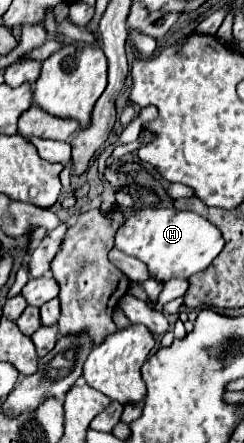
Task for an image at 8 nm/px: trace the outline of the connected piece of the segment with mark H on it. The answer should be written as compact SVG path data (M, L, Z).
M134 209L130 217L116 231L116 245L126 255L140 259L150 277L166 283L170 279L188 279L194 273L204 271L214 257L222 251L224 239L220 231L204 217L190 211L176 209Z

